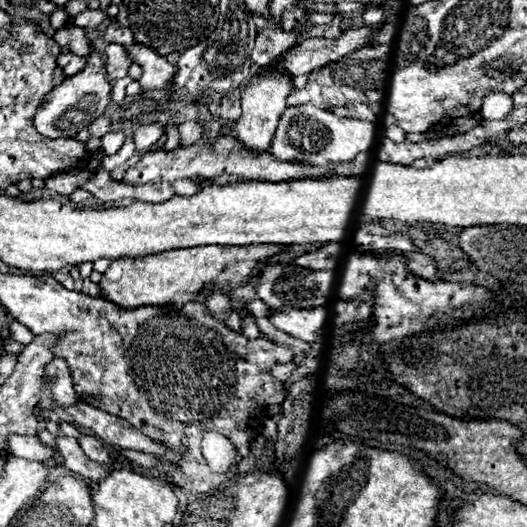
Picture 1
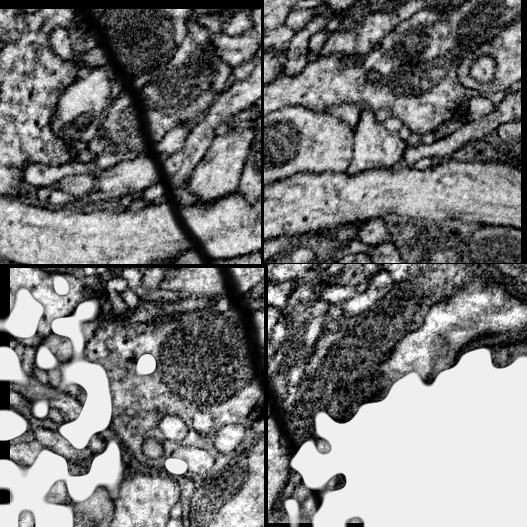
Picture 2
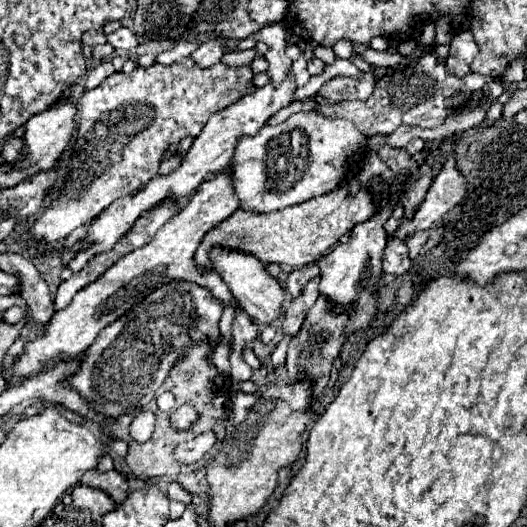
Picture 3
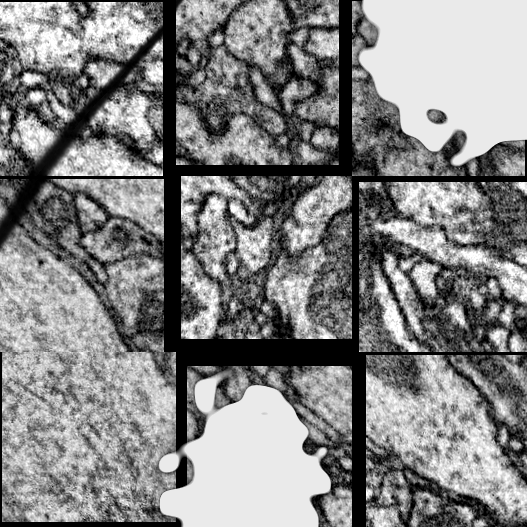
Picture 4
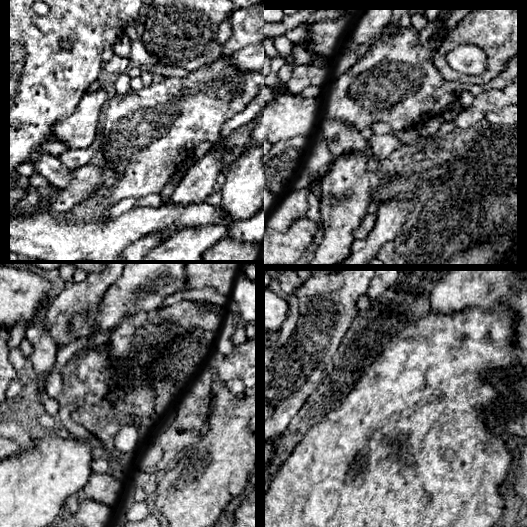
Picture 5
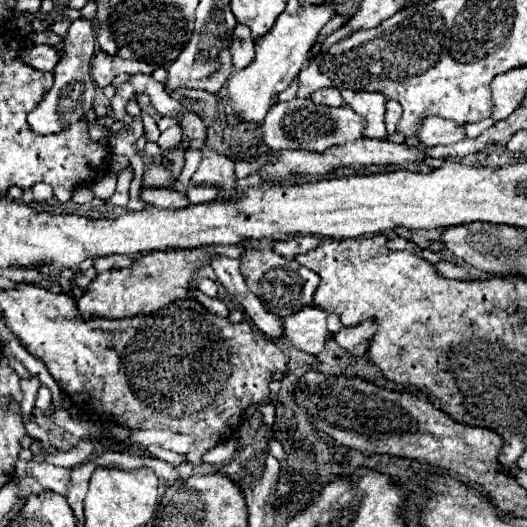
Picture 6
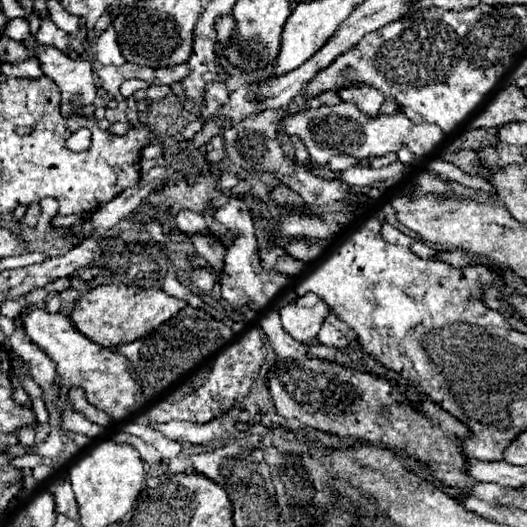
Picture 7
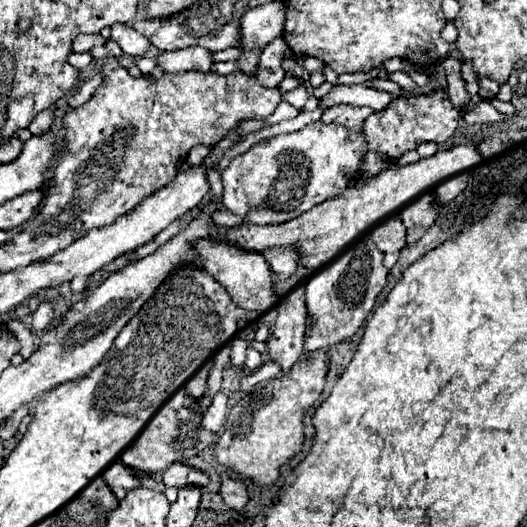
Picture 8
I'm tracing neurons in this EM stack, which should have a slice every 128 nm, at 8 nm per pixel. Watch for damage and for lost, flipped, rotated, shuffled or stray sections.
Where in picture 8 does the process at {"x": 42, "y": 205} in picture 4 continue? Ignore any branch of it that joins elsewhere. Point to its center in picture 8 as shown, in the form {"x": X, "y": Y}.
{"x": 418, "y": 213}

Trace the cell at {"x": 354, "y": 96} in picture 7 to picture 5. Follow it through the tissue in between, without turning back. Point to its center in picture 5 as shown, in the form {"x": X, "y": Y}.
{"x": 346, "y": 192}

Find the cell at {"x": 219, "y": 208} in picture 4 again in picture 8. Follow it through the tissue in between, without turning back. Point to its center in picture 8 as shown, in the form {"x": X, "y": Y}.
{"x": 287, "y": 346}

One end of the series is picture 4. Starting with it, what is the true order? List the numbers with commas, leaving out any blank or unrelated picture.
4, 8, 3, 5, 2, 1, 6, 7

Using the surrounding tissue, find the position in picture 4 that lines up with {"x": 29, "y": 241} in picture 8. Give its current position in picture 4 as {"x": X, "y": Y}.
{"x": 502, "y": 232}

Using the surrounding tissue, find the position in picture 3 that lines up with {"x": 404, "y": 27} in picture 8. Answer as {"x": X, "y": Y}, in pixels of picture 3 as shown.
{"x": 397, "y": 17}

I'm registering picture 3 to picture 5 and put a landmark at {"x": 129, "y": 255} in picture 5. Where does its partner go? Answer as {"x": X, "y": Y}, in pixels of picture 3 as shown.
{"x": 109, "y": 256}

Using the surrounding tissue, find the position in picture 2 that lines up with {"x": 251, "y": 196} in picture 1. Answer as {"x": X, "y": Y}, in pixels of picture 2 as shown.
{"x": 226, "y": 208}

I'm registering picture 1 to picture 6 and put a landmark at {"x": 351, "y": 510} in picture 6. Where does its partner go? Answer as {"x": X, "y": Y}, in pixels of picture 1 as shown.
{"x": 341, "y": 501}

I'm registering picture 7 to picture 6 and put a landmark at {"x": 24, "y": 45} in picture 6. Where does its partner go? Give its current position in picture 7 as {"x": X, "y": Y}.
{"x": 29, "y": 50}

